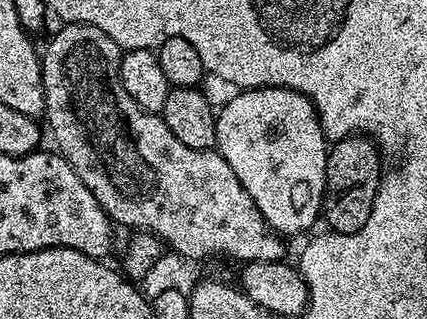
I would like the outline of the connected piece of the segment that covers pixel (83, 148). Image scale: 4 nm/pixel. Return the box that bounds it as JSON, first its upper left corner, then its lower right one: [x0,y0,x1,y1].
[40,24,287,264]

